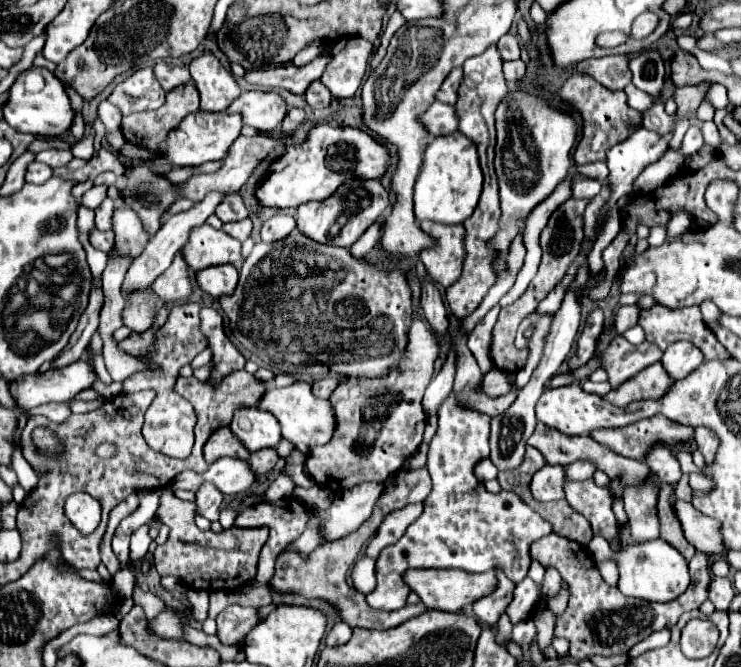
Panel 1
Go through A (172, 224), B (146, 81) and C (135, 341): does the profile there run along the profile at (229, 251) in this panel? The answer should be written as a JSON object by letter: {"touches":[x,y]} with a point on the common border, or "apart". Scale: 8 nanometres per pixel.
{"A":{"touches":[189,234]},"B":"apart","C":"apart"}

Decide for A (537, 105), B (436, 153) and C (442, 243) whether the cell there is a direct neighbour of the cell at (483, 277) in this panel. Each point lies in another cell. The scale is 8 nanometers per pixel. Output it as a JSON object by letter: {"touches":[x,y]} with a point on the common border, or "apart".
{"A":{"touches":[496,230]},"B":{"touches":[480,192]},"C":{"touches":[462,256]}}

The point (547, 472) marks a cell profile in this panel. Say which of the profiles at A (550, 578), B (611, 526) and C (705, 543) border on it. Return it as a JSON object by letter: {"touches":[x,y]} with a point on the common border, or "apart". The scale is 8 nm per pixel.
{"A":"apart","B":{"touches":[563,489]},"C":"apart"}

